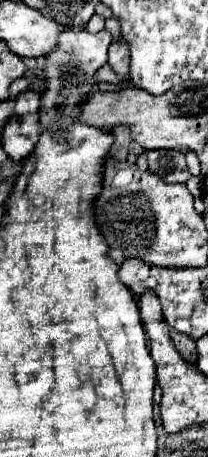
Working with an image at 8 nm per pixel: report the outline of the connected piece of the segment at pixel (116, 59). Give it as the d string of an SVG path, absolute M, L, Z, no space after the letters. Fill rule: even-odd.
M123 40L113 42L109 46L109 66L123 82L127 82L127 78L129 78L129 50Z

